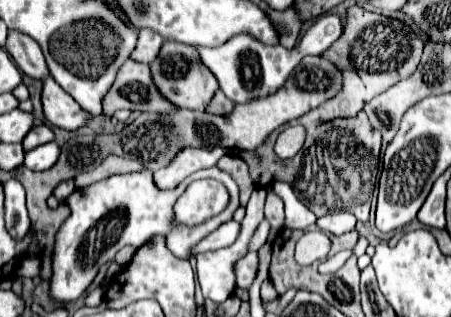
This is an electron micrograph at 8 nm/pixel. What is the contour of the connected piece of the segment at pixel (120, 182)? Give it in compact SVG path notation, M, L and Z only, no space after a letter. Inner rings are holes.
M218 167L196 171L188 179L184 179L176 189L166 189L166 191L156 187L150 169L142 169L138 173L112 175L86 189L80 189L80 191L76 189L68 197L66 203L72 209L72 215L64 221L64 225L60 227L60 231L56 235L56 249L54 249L54 259L52 259L54 275L52 275L52 283L50 283L50 295L56 301L74 301L74 299L82 297L86 287L96 277L98 269L104 263L112 261L114 255L124 245L140 247L142 243L146 243L146 239L150 239L156 233L168 235L166 245L176 257L190 259L192 247L196 247L200 243L200 239L204 239L206 235L216 231L222 223L232 219L234 211L240 207L240 193L238 193L236 181L226 171L220 171ZM202 177L222 181L230 191L230 205L216 219L210 219L208 223L204 223L204 227L172 229L170 221L172 221L174 201L184 193L184 189L188 187L190 181L202 179Z

